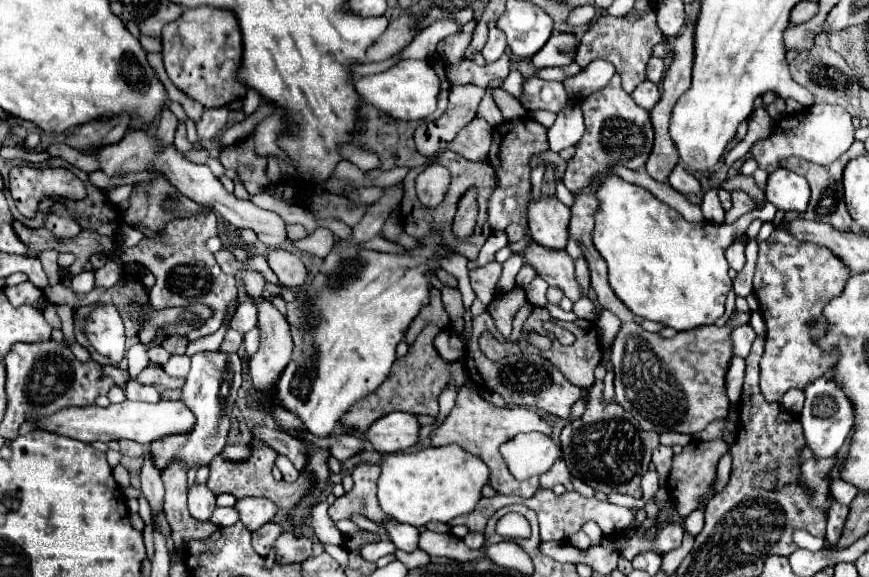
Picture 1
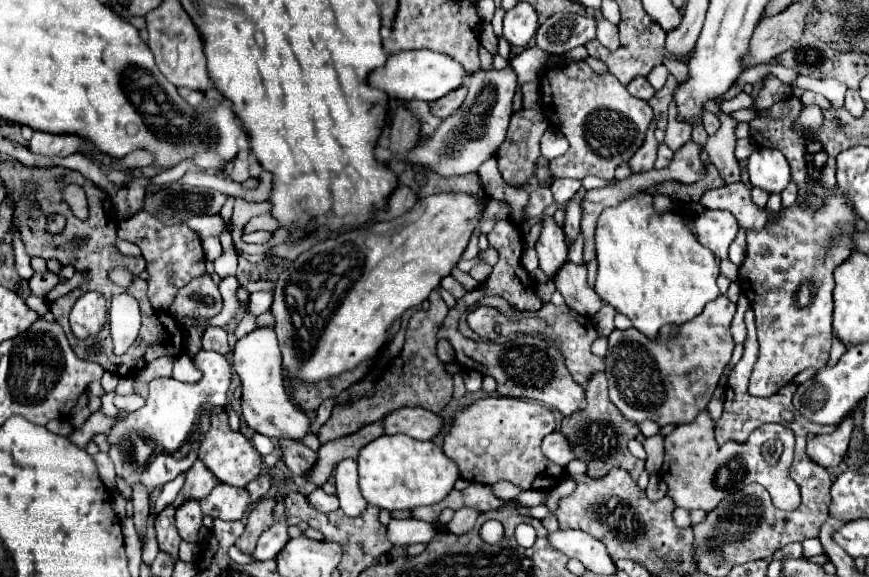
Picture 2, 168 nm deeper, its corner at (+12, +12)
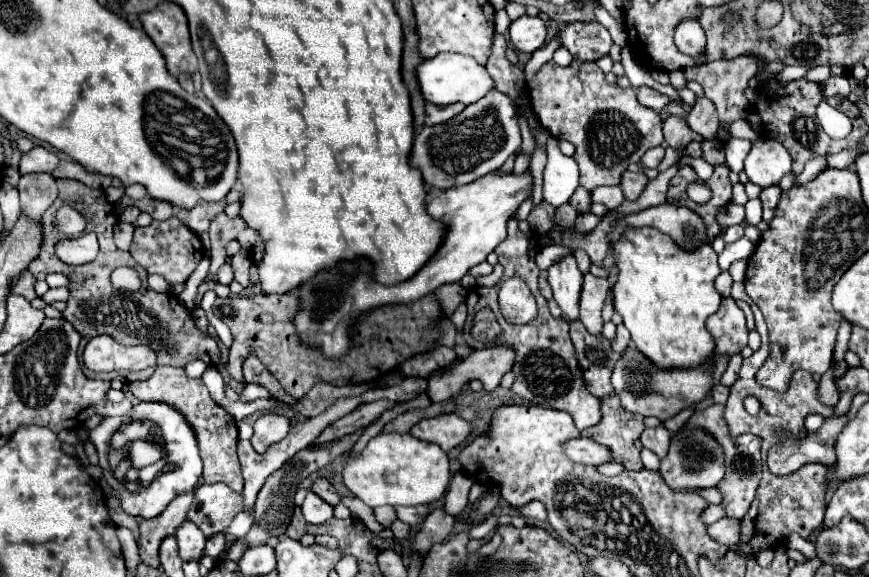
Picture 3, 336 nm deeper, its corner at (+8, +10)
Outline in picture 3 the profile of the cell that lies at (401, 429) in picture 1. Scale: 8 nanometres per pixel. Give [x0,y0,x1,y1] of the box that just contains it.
[410,412,470,452]

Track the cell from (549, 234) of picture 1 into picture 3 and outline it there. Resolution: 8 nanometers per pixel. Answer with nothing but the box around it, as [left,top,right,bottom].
[548,254,582,320]

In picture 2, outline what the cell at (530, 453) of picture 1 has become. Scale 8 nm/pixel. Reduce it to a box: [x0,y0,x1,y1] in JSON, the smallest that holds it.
[542,432,576,466]

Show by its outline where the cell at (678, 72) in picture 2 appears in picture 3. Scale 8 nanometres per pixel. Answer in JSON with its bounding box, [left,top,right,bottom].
[684,54,758,144]

